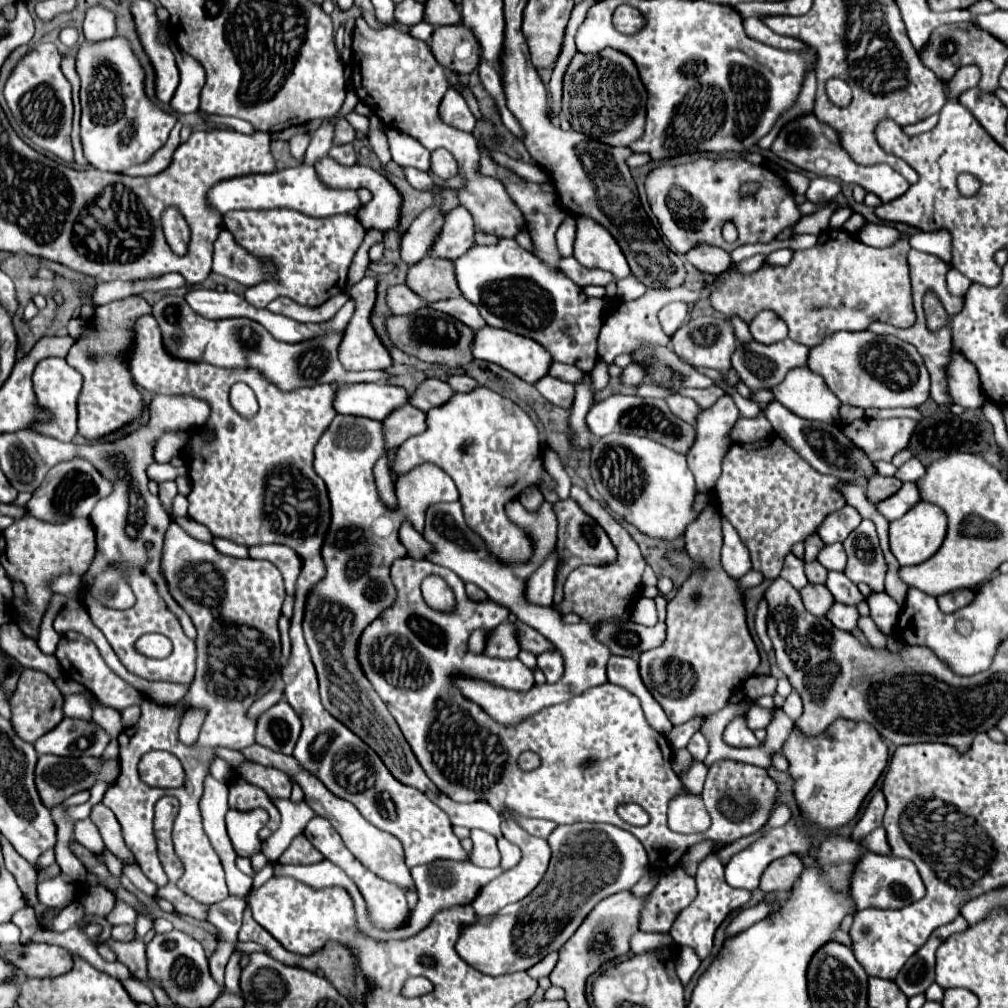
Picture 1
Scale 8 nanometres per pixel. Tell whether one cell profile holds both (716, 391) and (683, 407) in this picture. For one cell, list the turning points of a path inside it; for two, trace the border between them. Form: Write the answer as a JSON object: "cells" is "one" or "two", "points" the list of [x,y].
{"cells":"two","points":[[677,393],[680,393],[682,396],[688,398],[692,397],[694,399],[694,402],[697,402],[698,406],[701,406],[701,410]]}

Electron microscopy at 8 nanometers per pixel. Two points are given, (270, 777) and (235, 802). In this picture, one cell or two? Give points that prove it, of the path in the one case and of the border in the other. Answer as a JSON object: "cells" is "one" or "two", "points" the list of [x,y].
{"cells":"two","points":[[234,776],[245,778],[245,781],[251,782],[252,784],[259,786],[264,792],[266,792],[266,794],[268,794],[268,796],[271,799]]}

